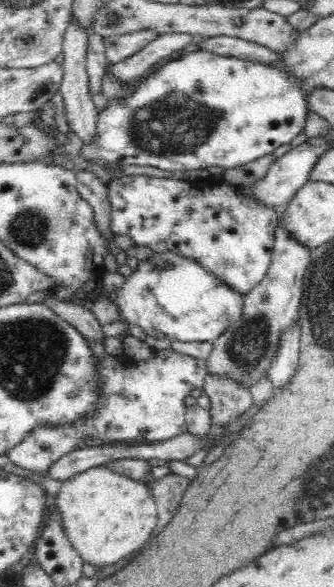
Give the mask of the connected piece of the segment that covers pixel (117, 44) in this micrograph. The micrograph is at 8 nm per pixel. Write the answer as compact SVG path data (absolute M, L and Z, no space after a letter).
M142 29L127 35L105 38L107 63L116 64L131 57L131 55L146 47L151 41L158 39L160 35L155 29Z

